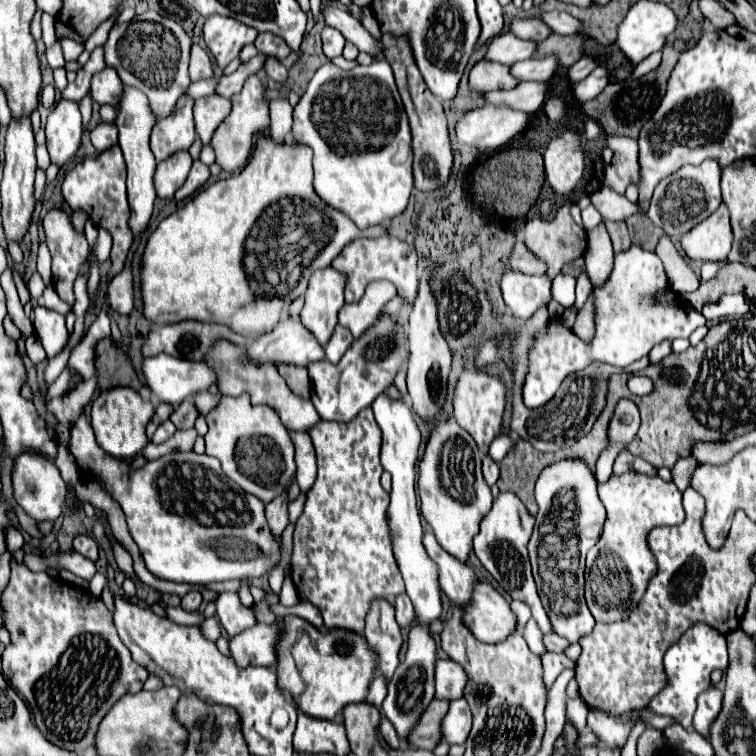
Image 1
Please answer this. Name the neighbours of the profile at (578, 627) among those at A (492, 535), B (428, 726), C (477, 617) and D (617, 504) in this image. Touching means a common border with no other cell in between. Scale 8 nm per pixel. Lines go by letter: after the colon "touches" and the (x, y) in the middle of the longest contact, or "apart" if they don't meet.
A: touches (528, 553)
B: apart
C: apart
D: touches (589, 549)

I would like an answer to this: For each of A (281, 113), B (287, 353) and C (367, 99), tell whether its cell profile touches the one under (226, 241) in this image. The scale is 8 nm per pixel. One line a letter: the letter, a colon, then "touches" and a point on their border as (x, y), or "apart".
A: touches (275, 139)
B: touches (265, 332)
C: touches (315, 189)

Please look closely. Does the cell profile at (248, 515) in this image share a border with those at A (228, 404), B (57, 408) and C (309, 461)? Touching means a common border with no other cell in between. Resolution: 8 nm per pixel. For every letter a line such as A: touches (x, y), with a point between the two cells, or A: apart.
A: touches (232, 480)
B: touches (71, 426)
C: apart

